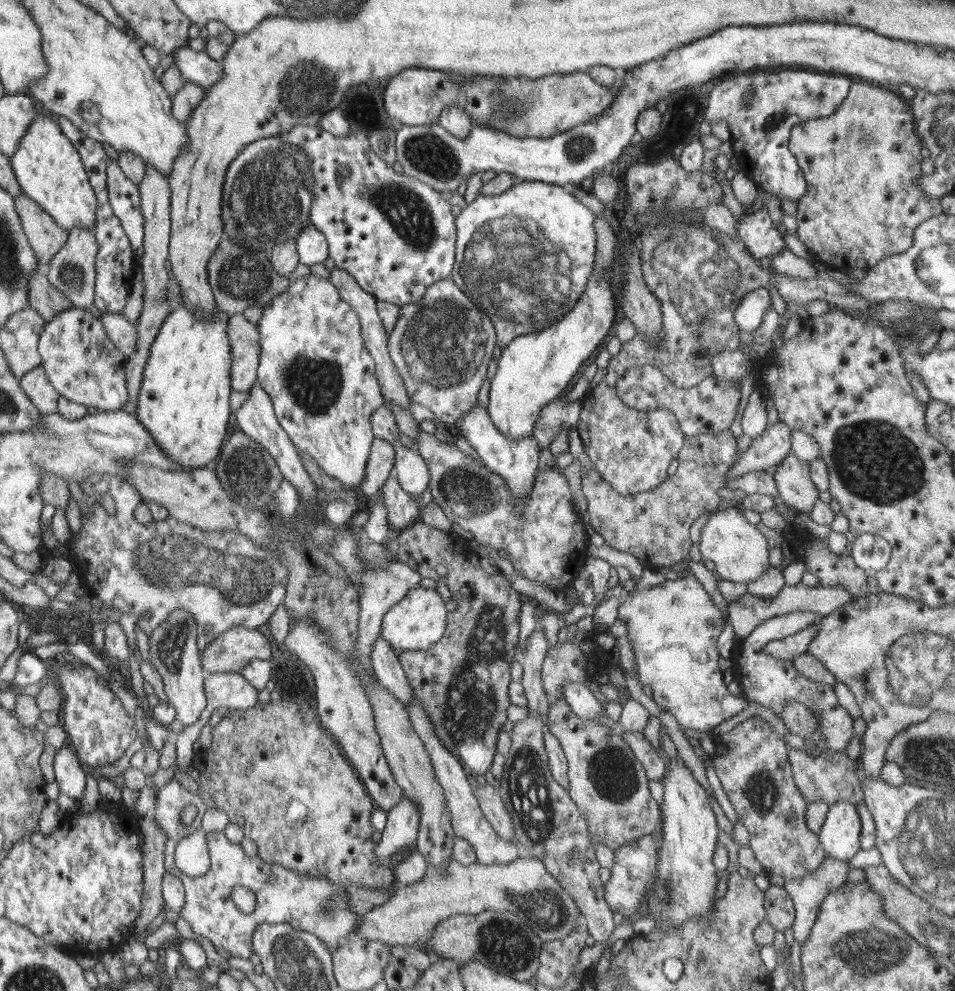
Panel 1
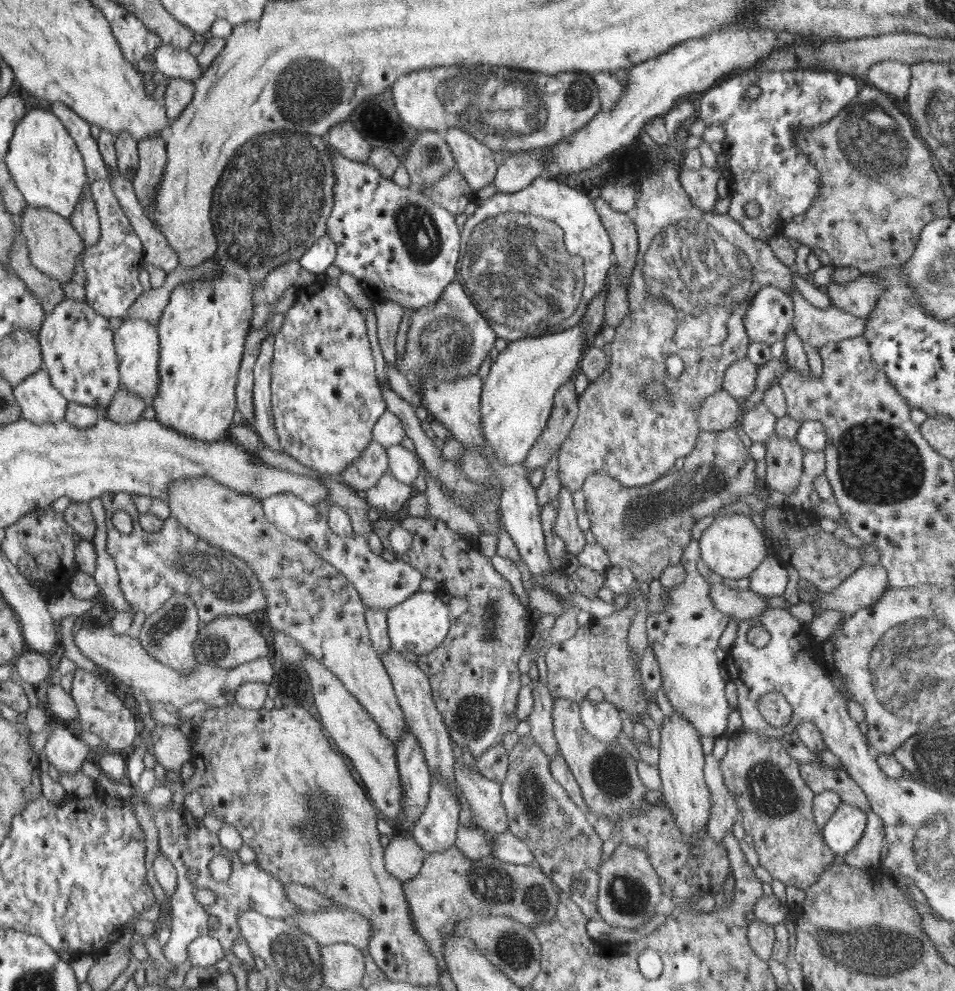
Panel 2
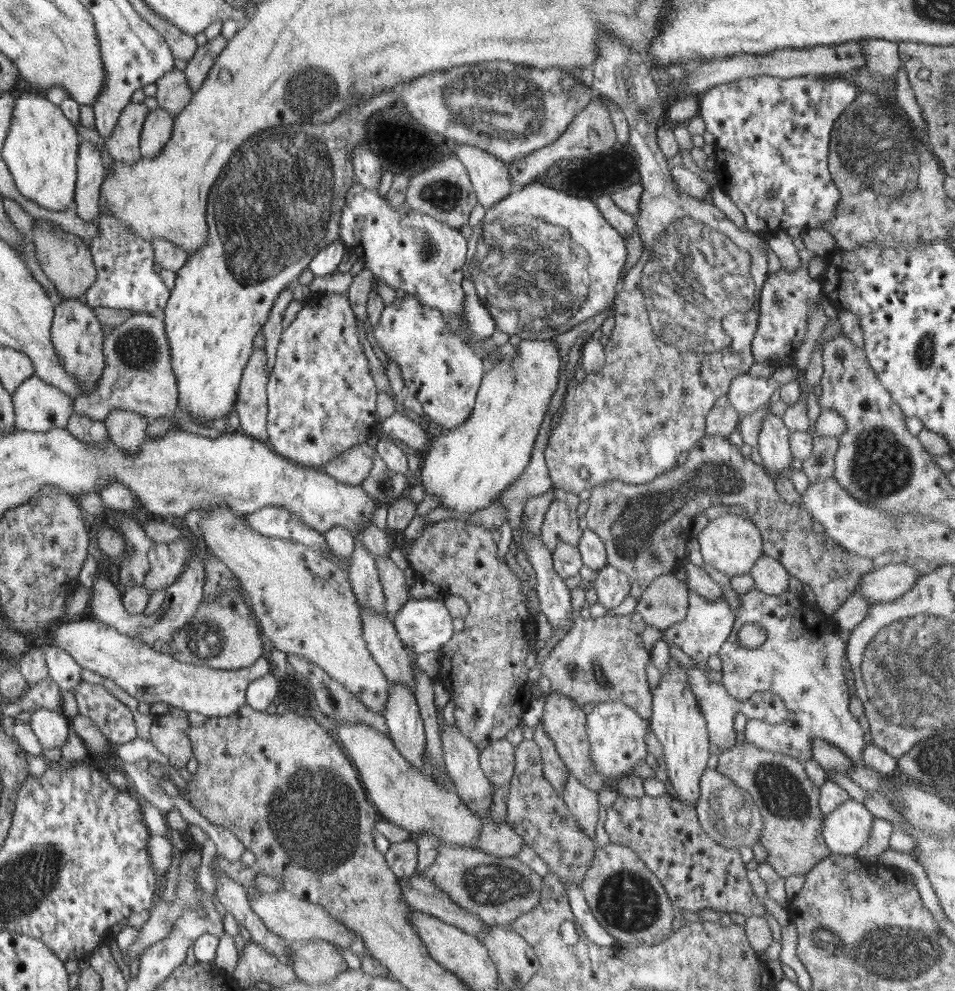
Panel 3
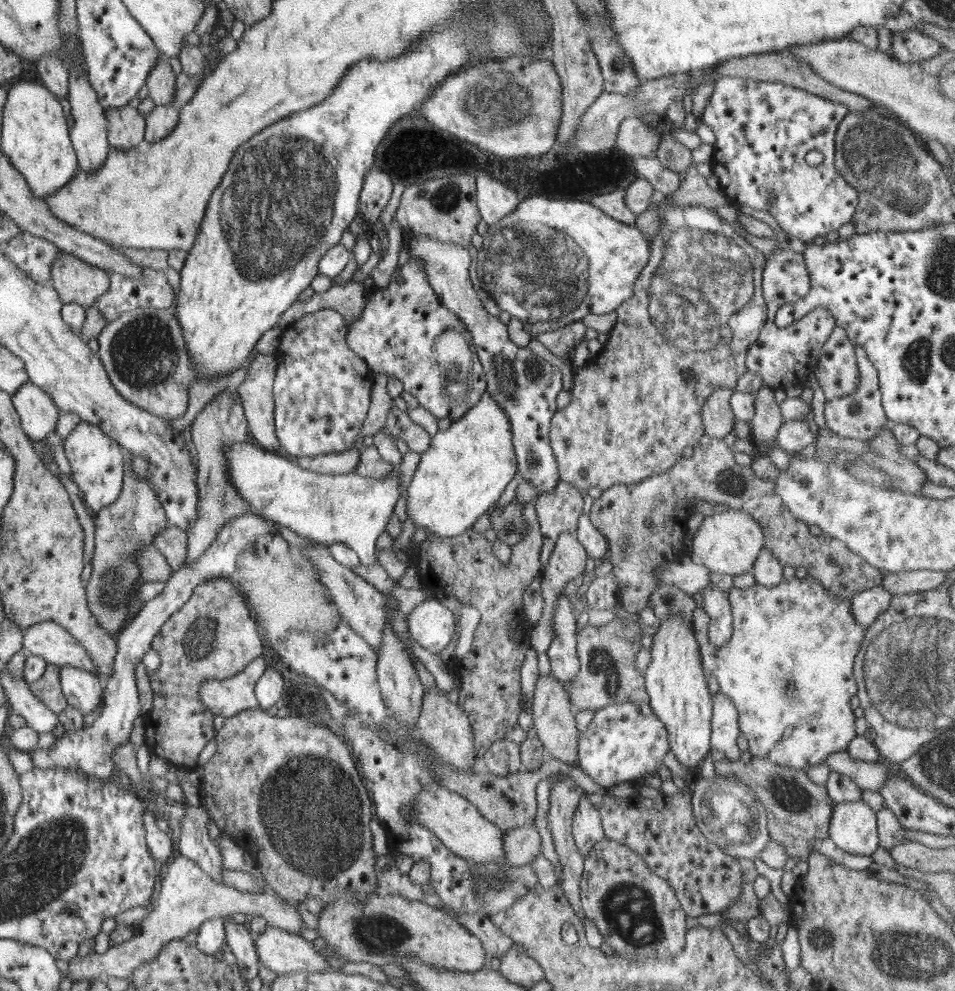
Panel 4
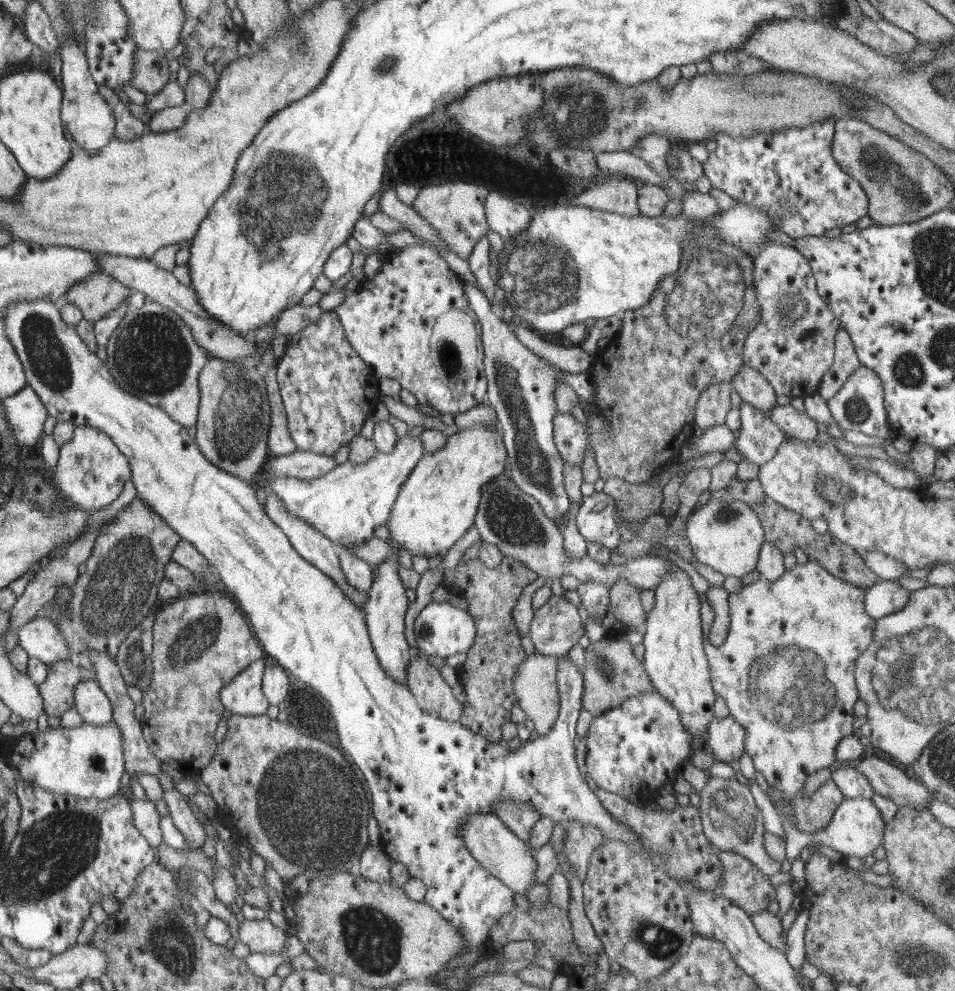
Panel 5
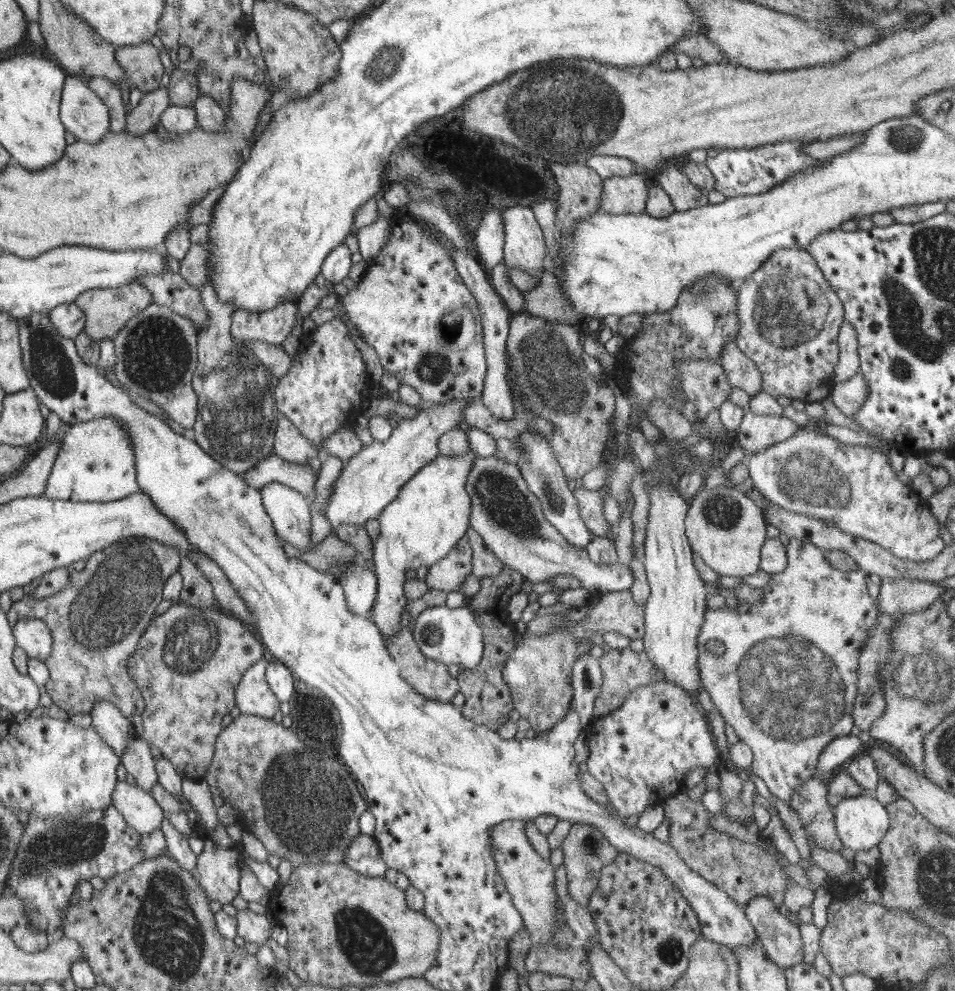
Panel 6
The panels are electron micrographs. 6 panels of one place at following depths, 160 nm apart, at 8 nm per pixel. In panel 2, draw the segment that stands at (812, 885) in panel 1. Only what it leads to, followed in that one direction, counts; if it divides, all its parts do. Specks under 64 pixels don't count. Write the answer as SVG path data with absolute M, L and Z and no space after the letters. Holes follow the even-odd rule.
M872 810L865 813L867 825L862 838L846 856L840 857L846 864L858 869L879 867L880 852L885 845L885 826L880 816Z

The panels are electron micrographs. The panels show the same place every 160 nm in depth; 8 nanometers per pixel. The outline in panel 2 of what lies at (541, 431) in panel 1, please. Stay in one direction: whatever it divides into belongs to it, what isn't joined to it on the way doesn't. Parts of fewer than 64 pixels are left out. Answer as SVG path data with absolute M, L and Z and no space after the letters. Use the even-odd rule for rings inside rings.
M577 375L562 384L554 400L553 410L549 416L548 426L541 432L540 438L534 443L529 451L528 458L523 465L527 474L543 467L554 455L557 454L561 444L566 440L572 430L574 421L578 414L578 393L575 387Z

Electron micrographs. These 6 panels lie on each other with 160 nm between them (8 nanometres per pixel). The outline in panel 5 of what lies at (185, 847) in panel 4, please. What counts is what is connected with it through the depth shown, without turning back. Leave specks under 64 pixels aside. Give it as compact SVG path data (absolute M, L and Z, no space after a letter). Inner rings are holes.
M161 772L157 778L160 778L158 782L163 788L163 798L168 804L170 817L176 828L185 836L190 850L202 847L207 837L206 831L190 810L186 798L174 787L172 776Z

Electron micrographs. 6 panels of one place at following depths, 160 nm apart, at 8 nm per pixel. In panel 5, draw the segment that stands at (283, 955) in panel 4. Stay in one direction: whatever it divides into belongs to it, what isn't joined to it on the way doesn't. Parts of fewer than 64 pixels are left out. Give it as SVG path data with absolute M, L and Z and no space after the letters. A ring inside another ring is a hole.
M268 918L244 919L239 924L239 940L248 946L251 953L278 953L285 949L288 934L274 926Z

